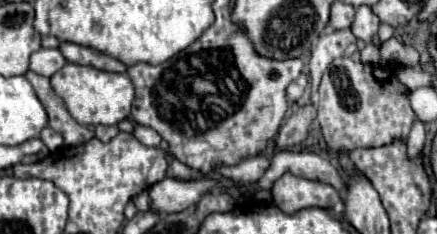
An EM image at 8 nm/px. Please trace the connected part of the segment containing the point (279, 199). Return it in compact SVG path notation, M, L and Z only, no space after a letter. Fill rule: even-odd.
M284 173L272 185L270 193L274 205L284 213L298 213L300 209L308 209L308 207L330 209L340 199L334 187L324 185L320 181L296 177L292 173Z

